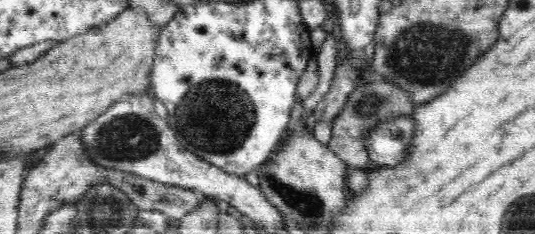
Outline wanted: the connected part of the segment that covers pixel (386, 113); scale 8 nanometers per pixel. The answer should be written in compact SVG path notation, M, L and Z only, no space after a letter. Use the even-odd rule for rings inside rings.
M371 69L367 77L367 84L357 86L350 93L348 103L344 105L344 108L339 111L339 114L333 121L331 140L327 146L349 168L367 170L371 166L368 152L364 148L364 137L368 135L368 131L376 129L380 125L380 121L390 121L390 119L396 119L396 117L402 117L402 115L412 115L414 110L415 106L412 104L410 95L406 91L399 89L392 82L379 77Z

